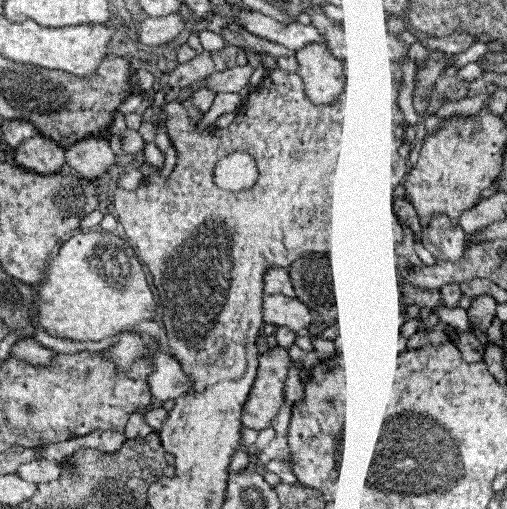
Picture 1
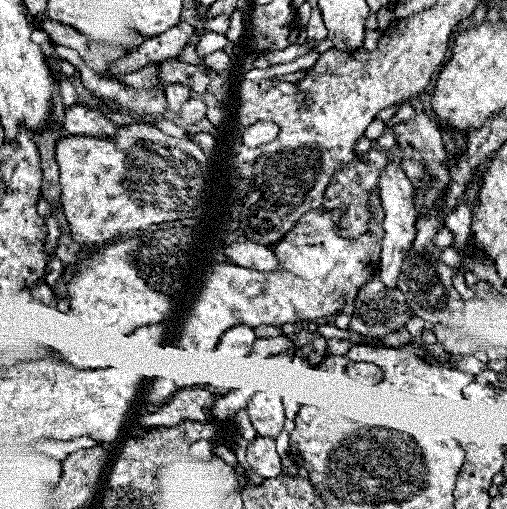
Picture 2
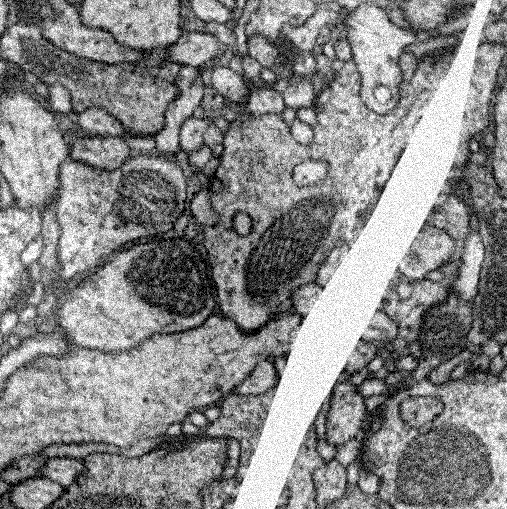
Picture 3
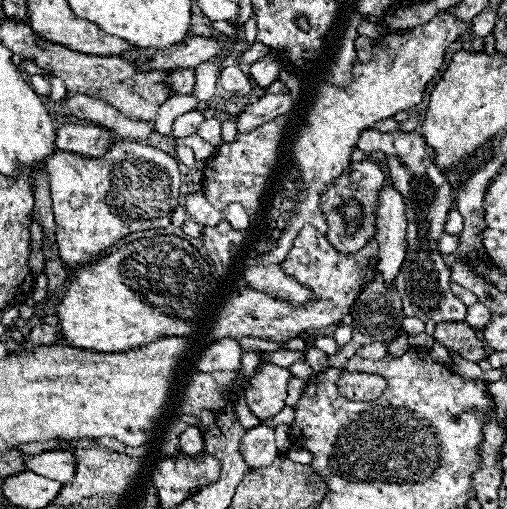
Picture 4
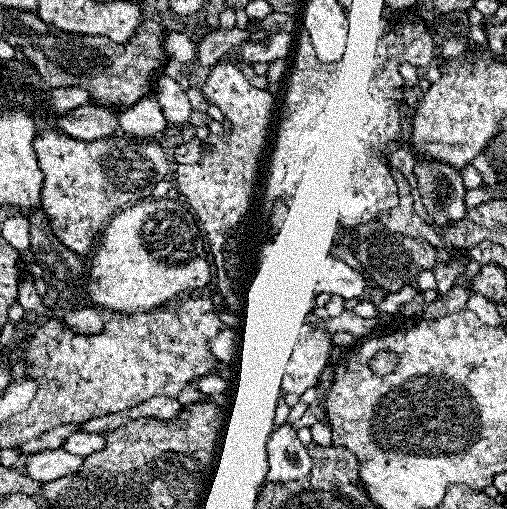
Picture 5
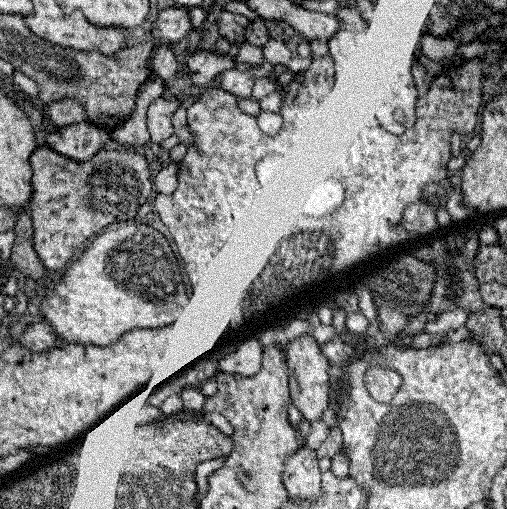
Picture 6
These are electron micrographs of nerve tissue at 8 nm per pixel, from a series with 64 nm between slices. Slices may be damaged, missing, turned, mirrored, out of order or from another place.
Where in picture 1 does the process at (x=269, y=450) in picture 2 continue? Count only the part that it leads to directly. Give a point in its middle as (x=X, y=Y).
(x=252, y=501)

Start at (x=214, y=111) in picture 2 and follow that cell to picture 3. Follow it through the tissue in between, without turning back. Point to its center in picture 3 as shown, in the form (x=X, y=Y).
(x=213, y=138)

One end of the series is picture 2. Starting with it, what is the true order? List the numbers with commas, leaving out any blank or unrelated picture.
2, 4, 3, 6, 5, 1

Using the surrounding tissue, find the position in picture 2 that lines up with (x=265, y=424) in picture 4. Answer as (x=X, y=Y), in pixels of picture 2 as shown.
(x=269, y=439)

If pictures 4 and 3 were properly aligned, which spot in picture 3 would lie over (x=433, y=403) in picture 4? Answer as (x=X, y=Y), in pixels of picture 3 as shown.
(x=483, y=422)

